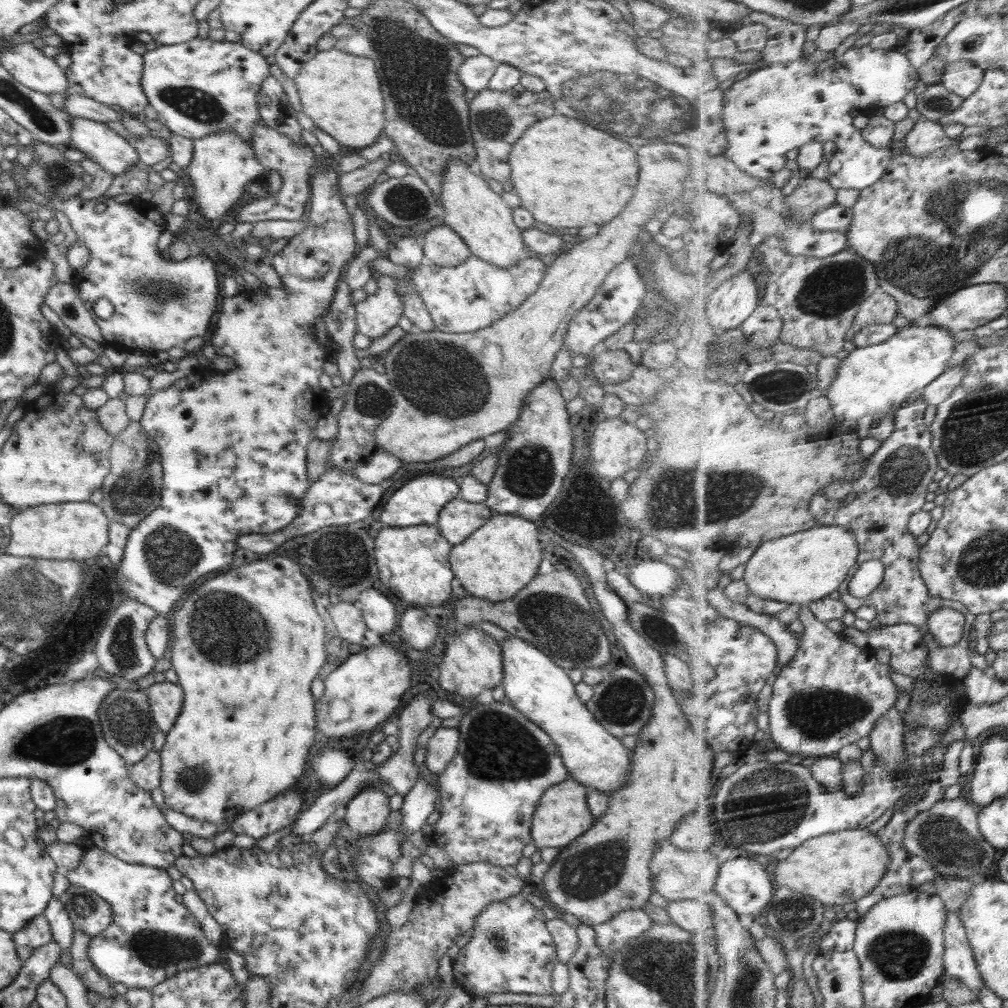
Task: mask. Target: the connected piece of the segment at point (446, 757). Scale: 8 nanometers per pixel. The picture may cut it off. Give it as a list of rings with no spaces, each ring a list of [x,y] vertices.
[[[438,727],[428,740],[425,754],[426,768],[439,775],[454,758],[460,740],[457,727]]]

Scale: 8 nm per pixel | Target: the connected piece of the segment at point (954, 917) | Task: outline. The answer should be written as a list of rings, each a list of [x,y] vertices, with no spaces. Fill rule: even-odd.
[[[953,911],[948,912],[948,914],[949,920],[946,923],[945,935],[947,972],[979,993],[982,988],[987,986],[987,982],[978,964],[975,950],[970,944],[968,930],[966,930],[960,914]]]

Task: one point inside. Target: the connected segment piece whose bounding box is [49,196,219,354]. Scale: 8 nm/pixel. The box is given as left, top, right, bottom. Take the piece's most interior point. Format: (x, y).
(158, 303)

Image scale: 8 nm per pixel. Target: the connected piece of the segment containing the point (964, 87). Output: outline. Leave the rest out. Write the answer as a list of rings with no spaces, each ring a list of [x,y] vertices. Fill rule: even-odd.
[[[958,60],[946,67],[943,84],[965,99],[974,96],[985,82],[985,68],[972,60]]]

